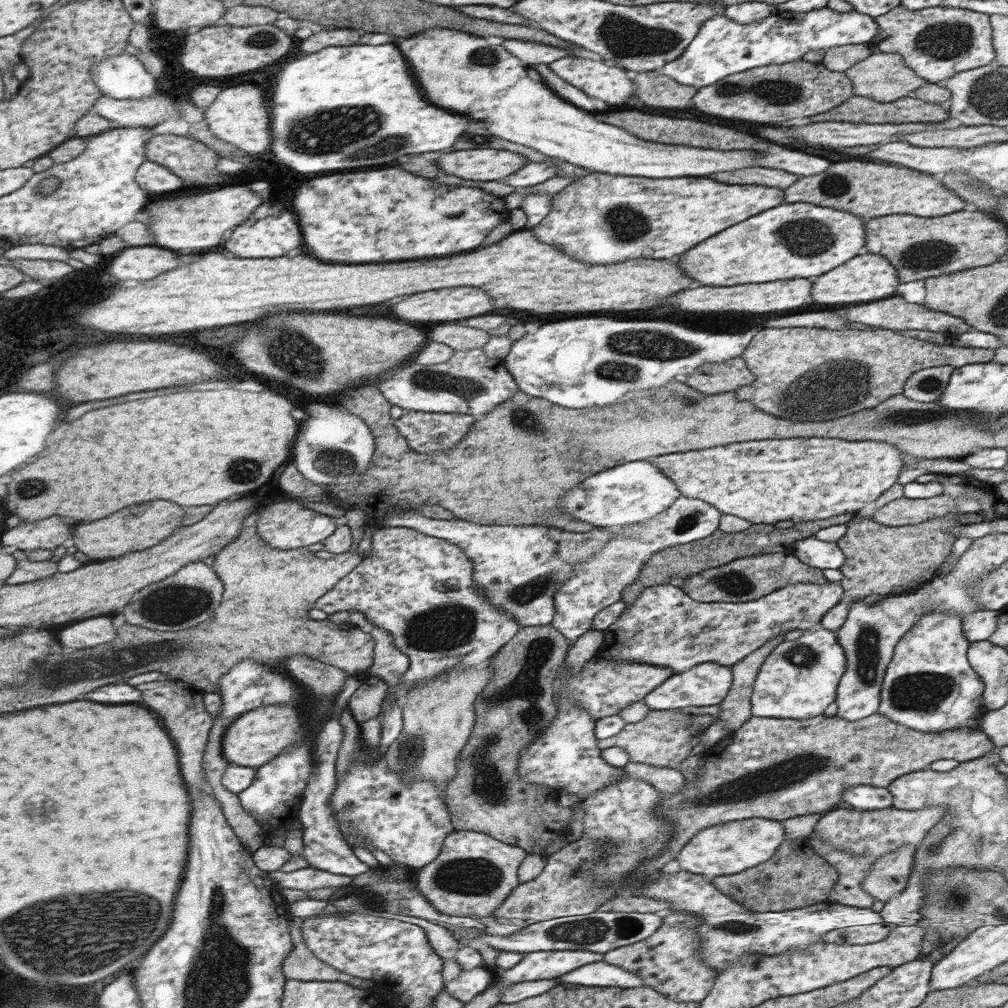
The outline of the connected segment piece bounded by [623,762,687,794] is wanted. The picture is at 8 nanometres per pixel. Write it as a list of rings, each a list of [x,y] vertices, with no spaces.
[[[628,762],[623,770],[628,772],[630,777],[644,779],[664,794],[682,792],[682,788],[686,786],[687,782],[678,768],[655,767],[638,762]]]

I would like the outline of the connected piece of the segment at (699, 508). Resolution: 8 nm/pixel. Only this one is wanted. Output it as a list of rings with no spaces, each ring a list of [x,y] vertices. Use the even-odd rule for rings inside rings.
[[[680,496],[668,509],[654,517],[622,526],[612,527],[612,540],[608,541],[596,556],[576,562],[576,576],[558,587],[555,596],[554,626],[574,645],[592,629],[596,614],[621,600],[623,590],[639,578],[640,570],[656,554],[694,541],[710,537],[719,531],[723,512],[709,502]]]

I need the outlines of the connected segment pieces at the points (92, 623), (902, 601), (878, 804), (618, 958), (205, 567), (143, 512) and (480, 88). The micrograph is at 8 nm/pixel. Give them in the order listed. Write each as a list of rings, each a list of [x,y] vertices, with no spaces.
[[[102,616],[78,622],[60,634],[59,642],[73,649],[96,648],[117,641],[118,632],[112,617]]]
[[[912,589],[900,595],[885,597],[871,605],[862,600],[847,600],[850,601],[847,621],[836,631],[839,644],[845,651],[847,668],[841,677],[835,702],[838,705],[836,715],[848,721],[878,715],[883,681],[887,666],[894,660],[895,647],[922,614],[926,611],[950,611],[965,618],[968,614],[980,611],[974,606],[912,606]]]
[[[870,784],[852,786],[843,793],[844,802],[854,809],[880,810],[894,806],[894,796],[888,787],[870,786]]]
[[[668,911],[663,914],[663,924],[648,938],[603,954],[603,960],[630,970],[640,976],[644,986],[658,990],[666,998],[676,1002],[698,1002],[704,1000],[716,982],[716,969],[700,959],[700,945],[696,926],[703,920],[695,912]]]
[[[198,561],[136,594],[122,610],[127,623],[163,632],[180,632],[206,623],[222,605],[225,584],[214,566]]]
[[[148,502],[130,506],[126,510],[120,510],[118,514],[110,518],[102,518],[98,522],[80,524],[74,534],[74,542],[80,552],[83,552],[92,561],[115,559],[124,554],[140,552],[156,546],[162,541],[172,537],[176,529],[186,526],[186,508],[174,504],[174,502]]]
[[[426,30],[414,38],[408,38],[400,44],[400,50],[404,50],[404,58],[412,62],[412,72],[416,74],[416,80],[420,82],[420,88],[424,94],[428,94],[428,102],[432,102],[438,108],[444,108],[454,114],[470,116],[482,120],[486,112],[486,122],[496,124],[496,128],[488,128],[492,136],[508,140],[514,144],[520,144],[540,152],[552,159],[561,159],[580,169],[591,173],[603,173],[618,176],[640,176],[642,178],[680,178],[680,176],[708,176],[722,170],[738,170],[756,166],[756,154],[754,152],[742,152],[742,150],[702,150],[702,148],[690,148],[690,146],[670,146],[670,144],[656,144],[640,140],[632,134],[628,134],[622,128],[606,124],[604,121],[596,122],[590,113],[582,112],[570,102],[564,102],[558,98],[544,82],[532,80],[528,76],[528,70],[520,64],[520,59],[502,47],[498,40],[484,40],[476,38],[464,32],[456,30]]]

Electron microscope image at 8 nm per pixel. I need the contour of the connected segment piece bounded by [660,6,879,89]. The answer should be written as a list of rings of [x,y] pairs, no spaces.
[[[824,6],[806,13],[773,13],[750,24],[734,22],[724,14],[714,15],[704,21],[703,28],[684,53],[664,65],[660,72],[678,84],[702,89],[702,86],[714,85],[734,73],[798,60],[812,50],[831,49],[836,45],[871,46],[878,34],[879,23],[871,15],[854,11],[851,7],[839,12]]]

